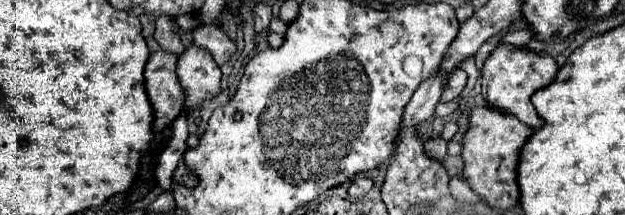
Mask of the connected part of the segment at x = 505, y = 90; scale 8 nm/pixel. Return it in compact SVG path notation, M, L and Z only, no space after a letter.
M498 44L490 56L486 58L484 66L482 66L482 96L486 98L486 102L502 112L510 112L516 118L520 118L524 124L528 124L530 128L538 128L542 124L542 120L536 116L536 110L530 102L530 96L550 84L556 78L558 72L558 64L552 56L548 54L536 54L532 50L526 48L516 48L512 44Z

